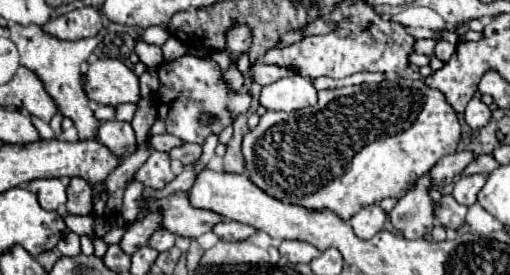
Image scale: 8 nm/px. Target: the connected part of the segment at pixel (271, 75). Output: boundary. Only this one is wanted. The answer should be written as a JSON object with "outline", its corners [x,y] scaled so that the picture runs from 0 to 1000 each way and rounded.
{"outline":[[[496,233],[492,240],[492,291],[512,313],[524,313],[524,305],[531,305],[555,276],[571,276],[571,269],[575,269],[575,255],[559,255],[547,240],[524,240],[524,233],[516,233],[516,240]]]}

